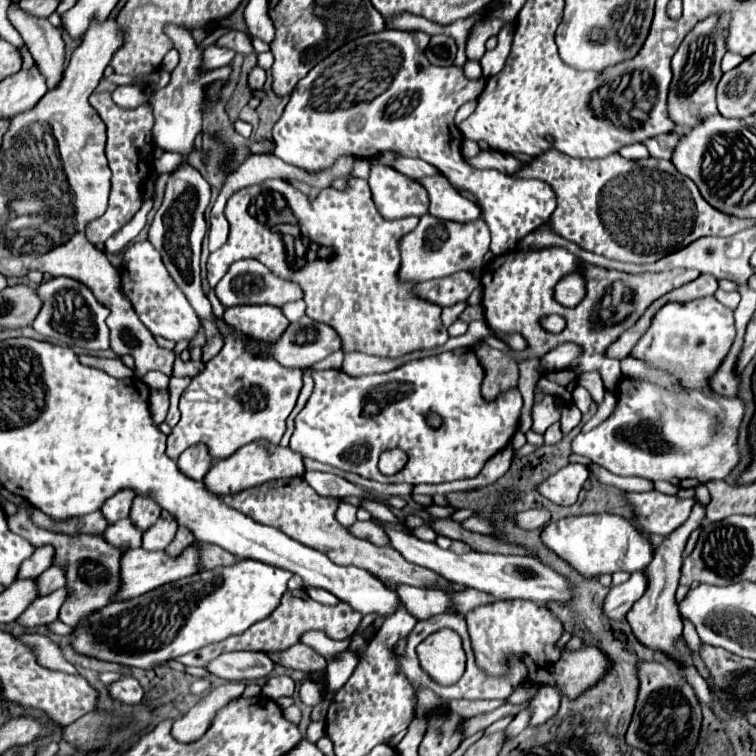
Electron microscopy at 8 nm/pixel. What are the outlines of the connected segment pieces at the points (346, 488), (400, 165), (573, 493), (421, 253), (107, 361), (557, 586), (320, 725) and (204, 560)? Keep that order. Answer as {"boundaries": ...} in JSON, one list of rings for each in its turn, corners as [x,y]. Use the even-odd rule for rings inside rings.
{"boundaries":[[[[304,472],[304,480],[322,496],[344,498],[344,496],[354,496],[354,494],[368,494],[366,490],[350,484],[342,476],[328,474],[328,472]]],[[[398,158],[392,168],[396,168],[398,172],[410,176],[410,178],[426,178],[426,176],[434,176],[438,174],[436,166],[430,166],[428,162],[420,160],[420,158]]],[[[568,464],[548,477],[540,486],[540,494],[560,506],[572,506],[578,498],[584,480],[588,478],[588,468],[584,464]],[[570,466],[570,468],[568,468]]],[[[424,214],[418,226],[400,240],[402,264],[398,270],[398,280],[424,282],[434,278],[444,278],[460,270],[482,268],[484,264],[482,258],[488,252],[488,244],[490,244],[490,232],[486,222],[482,220],[474,220],[470,224],[458,224]]],[[[80,356],[80,362],[92,368],[102,368],[104,372],[108,372],[114,378],[126,378],[130,376],[130,368],[120,360],[120,358],[98,358],[98,356]]],[[[384,527],[387,536],[390,538],[391,546],[402,554],[410,563],[426,566],[444,578],[488,592],[496,600],[508,600],[508,598],[524,598],[524,600],[534,600],[538,604],[548,604],[550,600],[558,602],[568,602],[572,592],[570,584],[556,574],[552,568],[542,566],[536,558],[530,556],[514,556],[514,554],[490,554],[490,552],[468,552],[468,554],[454,554],[450,550],[442,550],[436,546],[436,542],[422,542],[413,535],[403,531],[396,531]]],[[[312,722],[312,724],[308,726],[306,740],[312,742],[312,744],[316,744],[318,738],[322,738],[322,736],[324,736],[324,722]]],[[[204,543],[200,547],[200,572],[212,570],[216,566],[228,566],[238,562],[236,556],[218,545]]]]}

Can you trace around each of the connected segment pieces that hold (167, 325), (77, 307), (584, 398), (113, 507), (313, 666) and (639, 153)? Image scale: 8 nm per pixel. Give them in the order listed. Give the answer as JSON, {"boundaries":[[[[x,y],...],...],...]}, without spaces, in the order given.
{"boundaries":[[[[136,242],[126,250],[120,268],[120,278],[124,294],[130,298],[138,318],[154,336],[164,336],[174,342],[196,338],[202,322],[194,314],[192,306],[186,302],[182,290],[170,278],[160,254],[154,250],[150,242]]],[[[58,276],[40,284],[36,288],[36,294],[42,298],[42,310],[32,324],[38,334],[64,346],[80,346],[88,350],[106,350],[110,346],[108,326],[106,326],[110,310],[106,310],[106,306],[96,302],[88,286],[82,286],[82,282],[74,278]]],[[[576,386],[574,388],[574,392],[572,392],[572,402],[580,408],[580,412],[584,414],[584,412],[588,412],[588,408],[590,408],[590,404],[592,404],[592,398],[590,398],[590,392],[584,388],[584,386]]],[[[122,490],[118,494],[114,494],[114,498],[108,498],[102,506],[102,514],[104,518],[114,524],[122,518],[128,518],[128,512],[130,512],[130,506],[132,506],[132,500],[134,500],[134,492],[132,490]]],[[[304,644],[292,646],[290,650],[284,650],[280,654],[270,654],[270,658],[280,666],[302,670],[302,672],[318,672],[326,668],[326,660],[320,654],[316,654],[310,646]]],[[[630,144],[630,146],[624,146],[622,150],[618,150],[618,154],[626,160],[642,160],[648,156],[648,150],[644,148],[644,144]]]]}

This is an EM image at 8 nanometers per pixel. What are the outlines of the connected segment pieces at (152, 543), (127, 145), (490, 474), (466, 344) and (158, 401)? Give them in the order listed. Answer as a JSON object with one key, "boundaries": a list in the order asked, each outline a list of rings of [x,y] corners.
{"boundaries":[[[[162,512],[158,522],[144,532],[144,538],[142,538],[142,548],[148,550],[148,552],[154,552],[154,550],[166,550],[166,546],[174,540],[174,534],[176,534],[176,522],[170,518],[168,512]]],[[[94,92],[90,96],[90,104],[96,108],[96,112],[102,116],[106,124],[106,136],[108,136],[106,156],[108,156],[108,164],[112,170],[112,190],[110,190],[108,210],[86,226],[86,238],[92,244],[98,244],[98,242],[106,242],[112,234],[116,234],[140,210],[140,192],[152,174],[154,142],[152,142],[150,130],[152,130],[154,120],[152,120],[150,104],[142,104],[134,110],[122,110],[120,106],[112,102],[108,92],[100,92],[100,94]]],[[[510,443],[486,462],[486,466],[482,468],[482,472],[476,478],[472,478],[472,480],[454,480],[454,482],[438,484],[438,486],[434,486],[434,484],[420,484],[420,486],[414,488],[414,494],[434,496],[434,494],[450,494],[450,492],[470,492],[470,490],[480,490],[484,486],[490,486],[490,484],[494,484],[498,478],[502,478],[508,472],[514,452]]],[[[472,320],[468,324],[468,332],[458,337],[450,337],[450,350],[456,348],[470,348],[478,342],[484,342],[486,338],[492,336],[492,330],[486,326],[484,320]]],[[[168,388],[164,390],[152,390],[150,392],[150,412],[152,412],[152,418],[154,418],[154,424],[160,426],[166,418],[166,412],[168,412]]]]}

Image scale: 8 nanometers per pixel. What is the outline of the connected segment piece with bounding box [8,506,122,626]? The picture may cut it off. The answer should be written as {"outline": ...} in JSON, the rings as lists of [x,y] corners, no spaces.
{"outline":[[[24,506],[18,508],[18,514],[8,516],[8,526],[14,534],[26,538],[36,548],[54,546],[54,566],[62,566],[62,570],[66,572],[66,588],[70,590],[70,594],[66,596],[66,602],[62,604],[62,610],[58,614],[58,618],[64,624],[74,626],[78,620],[86,618],[94,610],[98,610],[114,600],[114,592],[118,590],[118,584],[120,584],[118,568],[120,568],[122,552],[118,548],[110,546],[104,540],[104,536],[86,536],[86,534],[66,536],[66,534],[52,534],[48,530],[36,528]]]}

